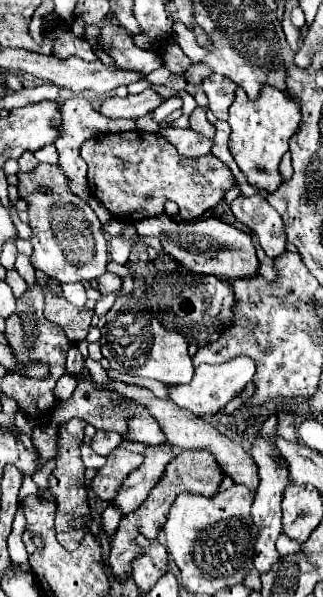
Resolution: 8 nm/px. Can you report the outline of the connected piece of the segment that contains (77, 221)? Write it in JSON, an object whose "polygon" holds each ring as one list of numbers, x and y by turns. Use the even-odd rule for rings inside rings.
{"polygon":[[41,163,31,173,19,173,19,195,29,203,29,227,33,229,31,263,35,269,45,271,59,283,93,281,105,273,109,255,101,223,85,201,69,193,61,167],[41,187,49,187,49,193,41,193]]}

